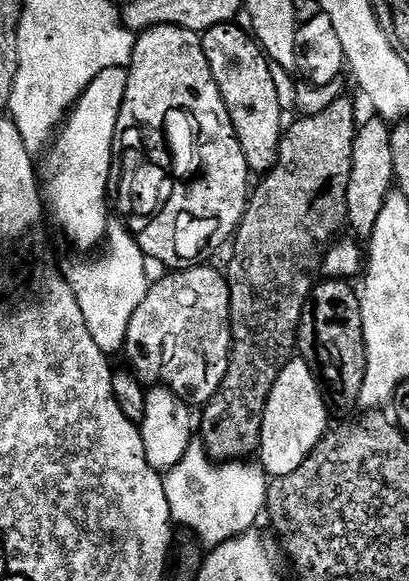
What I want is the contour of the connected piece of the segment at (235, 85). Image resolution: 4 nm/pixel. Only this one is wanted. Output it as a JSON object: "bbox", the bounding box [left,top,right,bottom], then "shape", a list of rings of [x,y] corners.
{"bbox":[203,23,286,174],"shape":[[[239,23],[219,24],[209,32],[203,33],[206,62],[210,62],[210,74],[214,74],[214,82],[226,102],[226,110],[230,114],[230,122],[236,131],[238,142],[242,146],[242,154],[246,154],[248,171],[252,174],[263,174],[276,165],[280,140],[286,131],[286,113],[278,102],[278,86],[274,86],[274,68],[263,48],[256,43],[251,31],[239,28]]]}

